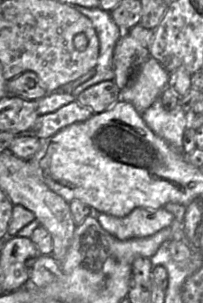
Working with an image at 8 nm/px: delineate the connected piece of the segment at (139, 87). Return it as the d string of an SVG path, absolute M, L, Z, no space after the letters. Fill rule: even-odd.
M149 57L124 87L119 100L131 103L143 114L168 86L170 73L153 57Z

